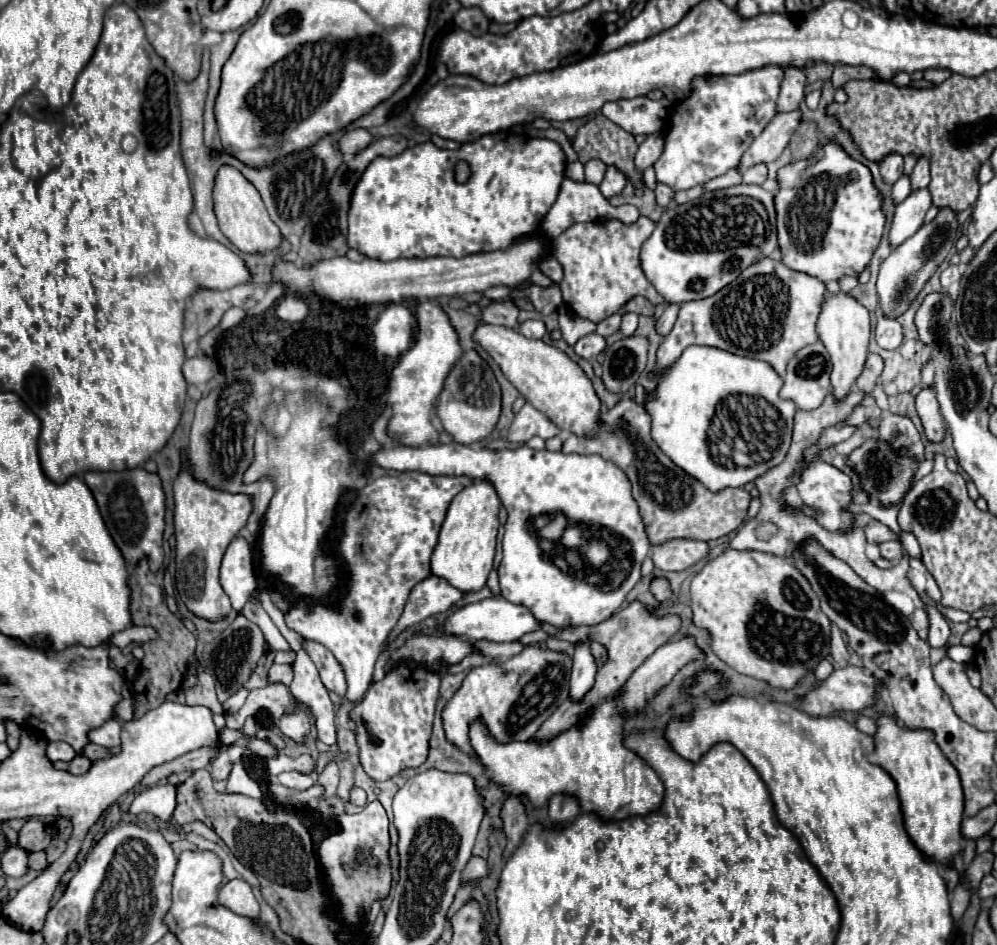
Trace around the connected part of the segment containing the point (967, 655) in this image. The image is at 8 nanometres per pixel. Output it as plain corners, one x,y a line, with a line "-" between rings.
959,644
959,646
947,648
947,654
949,654
949,658
955,660
955,662
969,662
969,660
973,658
973,648

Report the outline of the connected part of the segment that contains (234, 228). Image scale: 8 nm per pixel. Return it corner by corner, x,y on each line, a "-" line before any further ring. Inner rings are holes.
221,166
215,174
215,186
213,186
213,210
219,220
221,232
235,244
241,252
269,252
277,250
281,244
279,228
271,222
267,208
263,206
263,200
255,186
233,166

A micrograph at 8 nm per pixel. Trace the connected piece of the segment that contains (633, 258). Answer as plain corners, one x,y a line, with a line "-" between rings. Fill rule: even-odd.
641,216
635,224
625,226
619,220
581,222
569,226
559,238
553,240
553,256
563,264
565,276
559,282
563,302
581,318
601,322
615,314
629,298
641,294
653,304
661,304
663,298
655,292
645,278
639,264
641,244
655,230
655,222

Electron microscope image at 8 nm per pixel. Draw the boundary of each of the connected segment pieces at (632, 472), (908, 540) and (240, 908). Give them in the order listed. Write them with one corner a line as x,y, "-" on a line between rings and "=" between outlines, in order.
621,400
615,408
603,412
603,430
595,438
569,436
563,442
563,452
599,454
617,464
633,484
633,498
639,502
643,522
647,526
649,542
667,542
671,538
691,538
711,542
737,530
747,518
751,494
743,488
723,488
719,492
707,490
699,480
675,466
649,436
651,418
647,410
635,400
=
901,532
901,542
903,542
903,546
905,546
905,550
907,550
907,554
909,554
911,558
921,560
921,548
919,548
919,544
917,544
917,540
915,540
913,534
=
231,880
223,884
223,890
219,892
219,900
235,910
237,914
249,916
249,918
259,918
259,904
251,892
251,886
243,880

